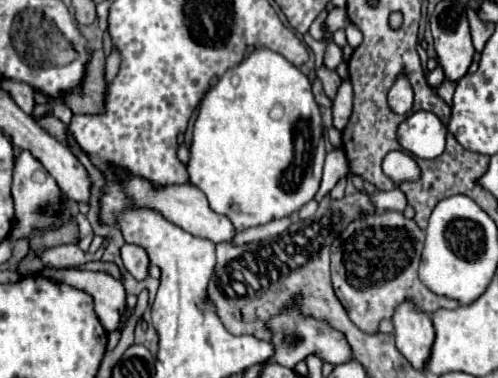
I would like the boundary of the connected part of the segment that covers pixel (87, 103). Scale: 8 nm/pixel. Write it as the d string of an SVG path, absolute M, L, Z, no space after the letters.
M92 49L92 59L86 69L86 81L82 87L82 95L68 93L64 97L64 103L72 109L72 113L80 113L80 115L104 113L104 89L108 89L104 67L106 67L104 51Z

